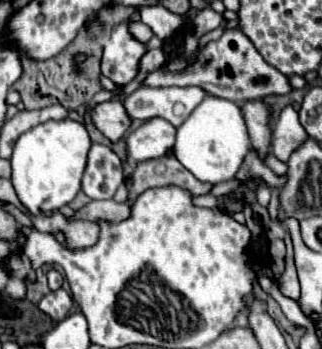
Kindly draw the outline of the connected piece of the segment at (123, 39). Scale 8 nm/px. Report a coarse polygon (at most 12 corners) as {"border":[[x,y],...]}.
{"border":[[125,25],[103,45],[101,73],[117,85],[137,77],[147,43]]}

